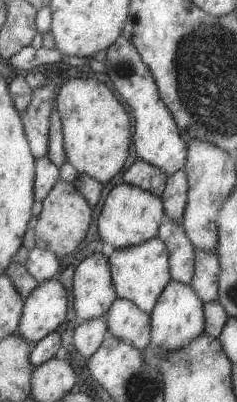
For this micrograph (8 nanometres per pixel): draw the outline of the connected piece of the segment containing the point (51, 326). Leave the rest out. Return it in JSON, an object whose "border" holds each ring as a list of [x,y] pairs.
{"border":[[[48,279],[48,281],[42,281],[39,285],[23,299],[23,307],[21,311],[21,317],[17,328],[17,335],[20,335],[22,339],[30,341],[30,343],[38,343],[42,337],[46,337],[48,333],[55,332],[59,326],[66,319],[66,305],[68,305],[68,299],[66,299],[66,290],[55,279]]]}

